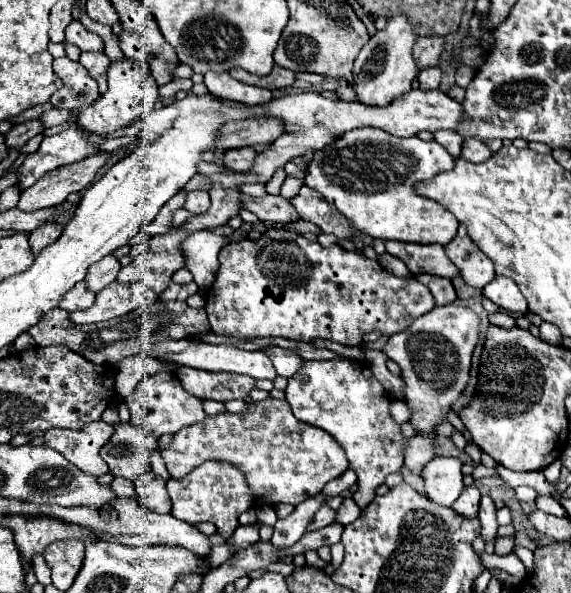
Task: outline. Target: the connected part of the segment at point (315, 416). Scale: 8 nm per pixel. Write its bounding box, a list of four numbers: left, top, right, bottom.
[286,358,406,510]

